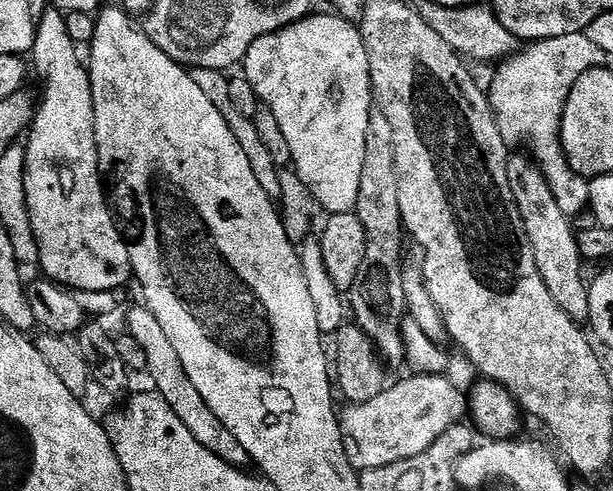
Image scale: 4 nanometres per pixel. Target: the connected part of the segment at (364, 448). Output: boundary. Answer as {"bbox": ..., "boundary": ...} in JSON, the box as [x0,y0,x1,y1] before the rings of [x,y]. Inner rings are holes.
{"bbox":[340,374,467,473],"boundary":[[[410,374],[397,384],[386,386],[379,397],[371,397],[366,403],[351,403],[340,412],[341,436],[347,453],[347,461],[358,473],[371,469],[383,469],[383,465],[395,465],[407,457],[419,457],[454,423],[460,423],[467,415],[467,399],[461,391],[440,375]]]}

